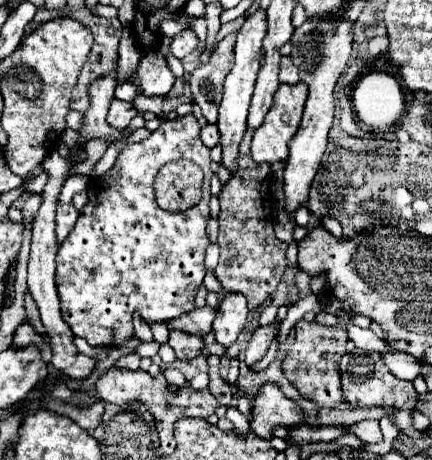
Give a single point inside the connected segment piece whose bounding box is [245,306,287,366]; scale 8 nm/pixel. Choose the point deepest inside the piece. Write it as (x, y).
(262, 337)

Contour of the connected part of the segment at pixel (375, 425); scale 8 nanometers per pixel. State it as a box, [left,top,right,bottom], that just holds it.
[347,420,381,444]

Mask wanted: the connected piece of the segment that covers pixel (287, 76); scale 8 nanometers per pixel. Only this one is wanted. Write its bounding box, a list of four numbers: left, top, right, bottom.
[279,56,299,84]

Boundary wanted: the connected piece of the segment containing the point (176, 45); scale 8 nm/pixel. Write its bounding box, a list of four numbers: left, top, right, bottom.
[171,30,199,60]

